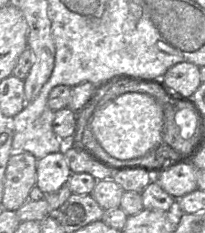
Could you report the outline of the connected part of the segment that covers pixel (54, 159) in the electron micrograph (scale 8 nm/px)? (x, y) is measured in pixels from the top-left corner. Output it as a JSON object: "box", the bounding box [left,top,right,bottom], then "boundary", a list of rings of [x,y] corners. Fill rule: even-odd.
{"box":[36,152,72,194],"boundary":[[[55,152],[38,159],[36,164],[36,186],[50,194],[66,184],[72,174],[63,152]]]}

